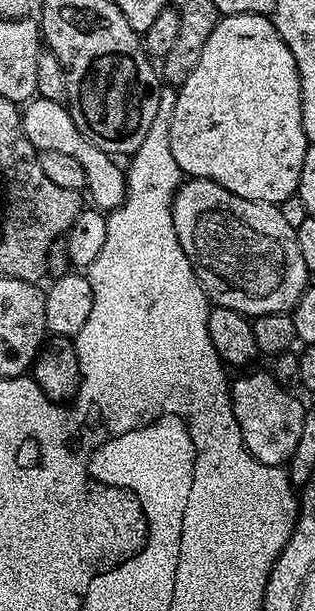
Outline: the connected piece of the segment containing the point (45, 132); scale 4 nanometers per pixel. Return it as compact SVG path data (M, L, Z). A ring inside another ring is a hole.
M36 96L26 102L22 110L25 135L29 135L29 143L33 143L35 149L61 151L64 155L77 159L77 163L81 163L81 171L85 171L85 193L89 201L91 196L90 204L94 208L110 211L123 205L123 200L127 198L127 175L124 166L119 166L115 162L118 160L112 154L101 151L97 143L81 135L81 127L73 123L71 110L64 102Z

